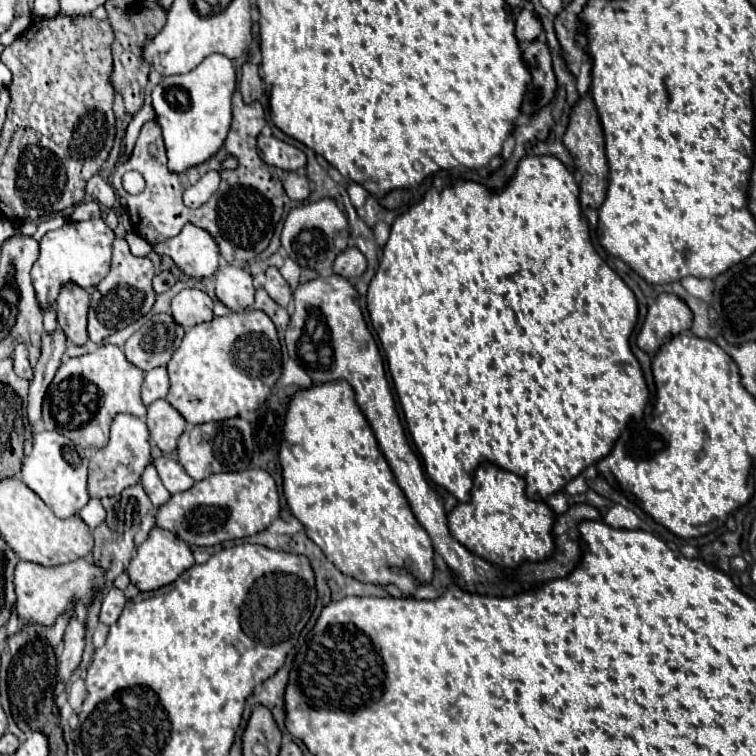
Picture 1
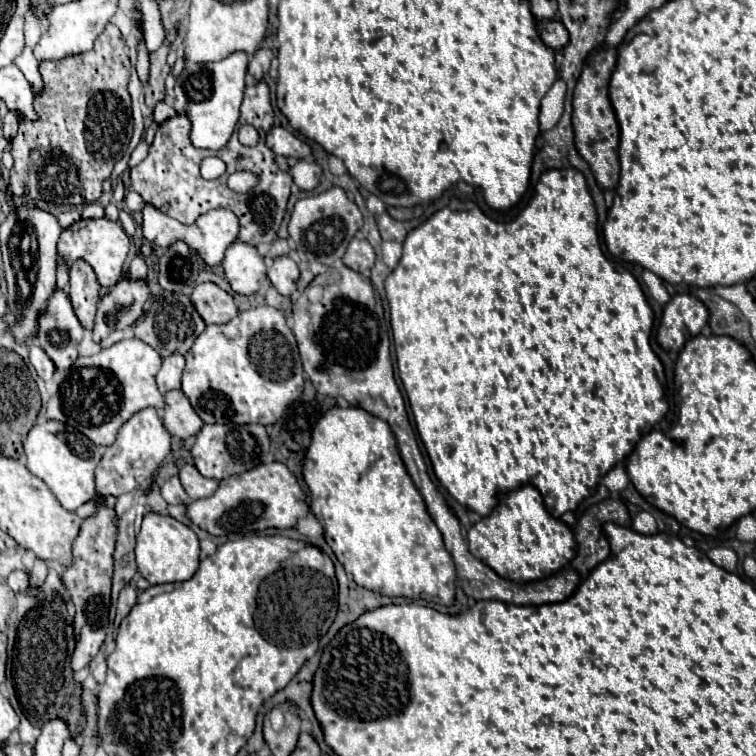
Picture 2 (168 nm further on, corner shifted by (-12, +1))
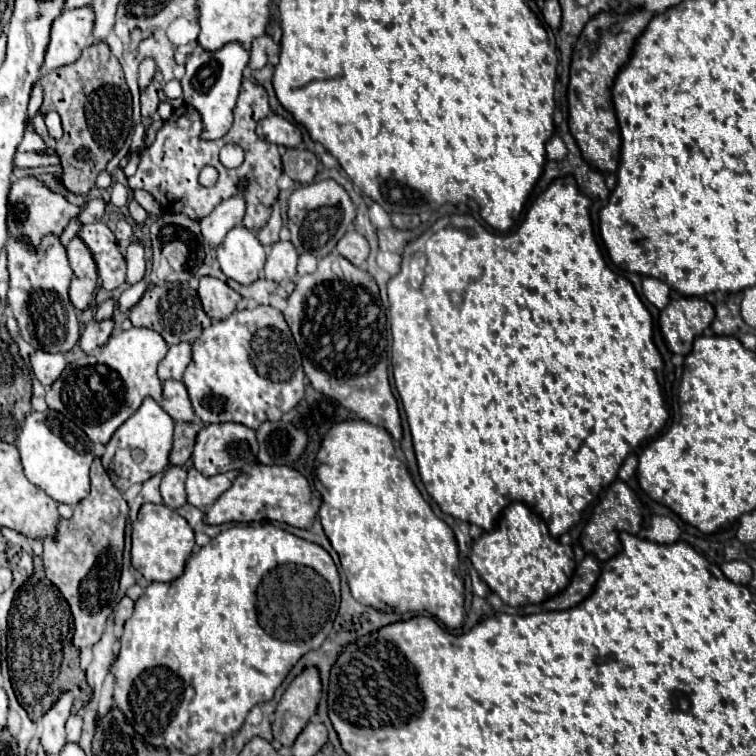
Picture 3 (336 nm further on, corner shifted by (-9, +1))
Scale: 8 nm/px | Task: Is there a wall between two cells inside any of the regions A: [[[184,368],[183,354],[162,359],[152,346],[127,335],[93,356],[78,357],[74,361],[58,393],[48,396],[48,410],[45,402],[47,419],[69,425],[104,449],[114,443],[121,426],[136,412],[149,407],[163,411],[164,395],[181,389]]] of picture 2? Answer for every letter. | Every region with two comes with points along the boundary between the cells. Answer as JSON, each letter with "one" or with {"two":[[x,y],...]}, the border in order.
{"A":{"two":[[162,359],[154,381],[157,389],[163,395]]}}

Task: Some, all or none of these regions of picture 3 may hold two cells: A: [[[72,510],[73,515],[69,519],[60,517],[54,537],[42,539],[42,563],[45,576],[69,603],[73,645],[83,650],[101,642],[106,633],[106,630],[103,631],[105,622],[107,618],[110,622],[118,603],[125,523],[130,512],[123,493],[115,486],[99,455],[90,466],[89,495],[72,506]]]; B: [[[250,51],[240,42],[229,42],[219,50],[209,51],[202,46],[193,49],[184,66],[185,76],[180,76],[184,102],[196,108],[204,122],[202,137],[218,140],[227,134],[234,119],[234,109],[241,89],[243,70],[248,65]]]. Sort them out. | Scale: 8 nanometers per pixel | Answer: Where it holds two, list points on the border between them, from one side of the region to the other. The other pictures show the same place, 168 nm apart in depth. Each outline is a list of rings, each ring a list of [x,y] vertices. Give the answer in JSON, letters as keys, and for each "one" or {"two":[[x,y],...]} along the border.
{"A":"one","B":"one"}

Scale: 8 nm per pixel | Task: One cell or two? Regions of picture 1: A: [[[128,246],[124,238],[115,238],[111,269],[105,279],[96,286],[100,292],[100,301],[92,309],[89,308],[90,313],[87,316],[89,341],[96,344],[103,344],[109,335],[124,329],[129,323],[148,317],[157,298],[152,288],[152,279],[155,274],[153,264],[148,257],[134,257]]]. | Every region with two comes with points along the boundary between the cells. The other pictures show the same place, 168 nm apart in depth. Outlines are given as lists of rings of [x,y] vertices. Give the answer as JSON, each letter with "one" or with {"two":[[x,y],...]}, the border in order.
{"A":"one"}

